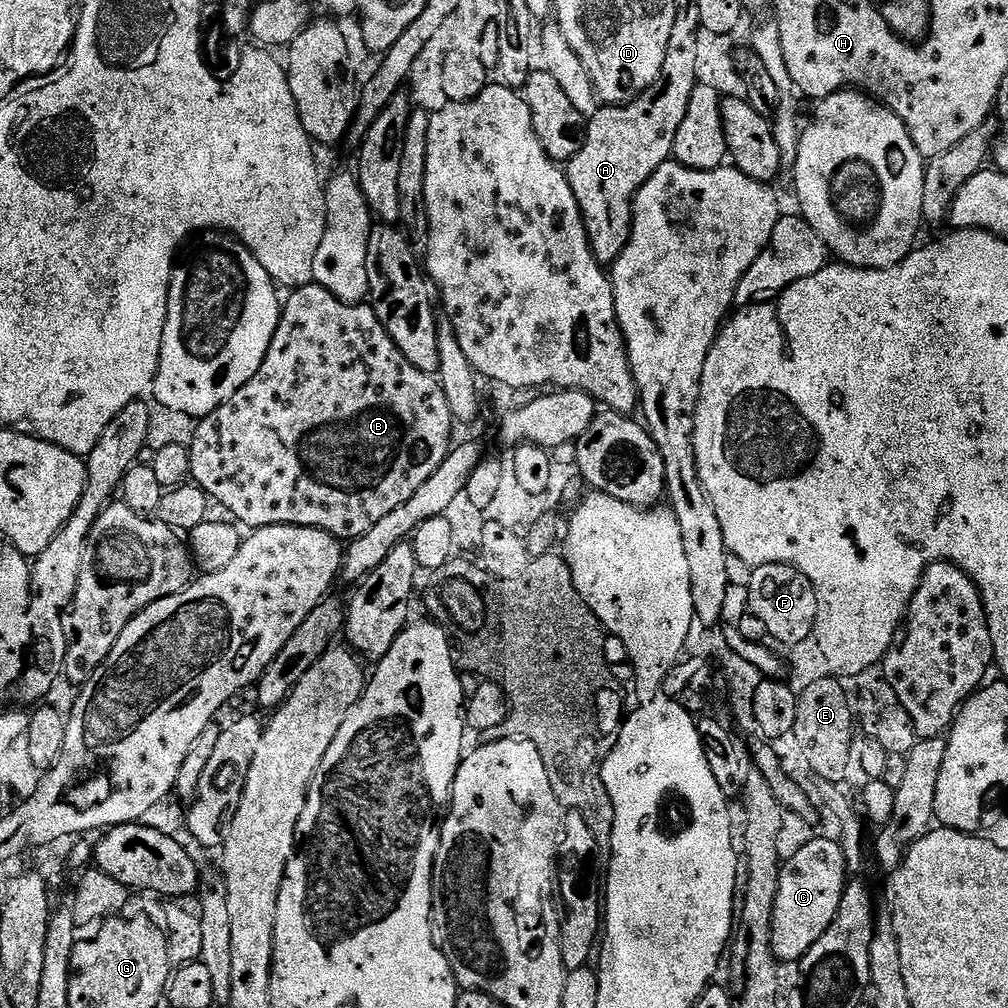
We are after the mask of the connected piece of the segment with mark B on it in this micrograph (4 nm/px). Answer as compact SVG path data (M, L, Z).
M315 282L303 284L289 296L292 297L283 301L278 330L270 342L270 350L262 366L258 366L258 374L254 374L254 378L250 378L250 382L246 382L246 386L242 386L229 400L219 404L215 412L197 423L200 425L196 428L196 437L188 448L192 467L191 479L215 503L217 500L229 512L229 517L237 516L241 521L236 520L244 528L248 527L248 530L270 526L302 526L317 528L341 541L351 542L357 536L366 534L366 530L370 530L374 522L386 518L390 510L402 506L402 502L406 502L406 498L410 498L414 490L418 490L418 486L422 486L422 482L426 482L426 478L430 478L430 474L438 470L454 444L452 411L450 406L446 406L446 394L439 379L433 373L418 370L403 356L380 319L376 317L376 311L367 303L348 304Z

